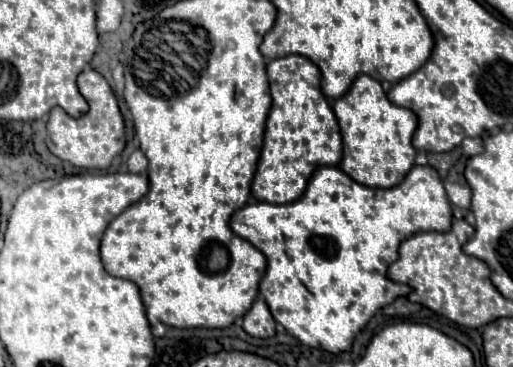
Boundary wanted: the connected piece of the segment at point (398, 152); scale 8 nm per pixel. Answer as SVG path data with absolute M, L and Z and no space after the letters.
M360 75L350 91L334 103L334 113L338 117L344 141L340 169L366 187L388 189L402 183L406 173L414 167L416 159L412 135L418 127L418 117L414 111L390 103L376 79L370 75Z

